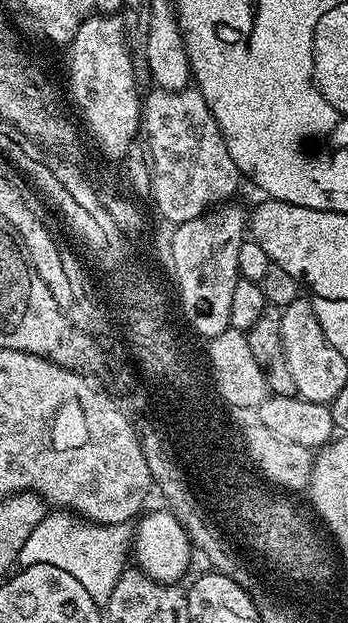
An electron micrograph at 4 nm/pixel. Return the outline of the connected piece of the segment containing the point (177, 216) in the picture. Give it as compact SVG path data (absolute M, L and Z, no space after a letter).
M196 88L184 90L150 89L143 98L140 133L145 134L144 149L152 171L151 199L157 210L170 224L195 220L201 214L207 214L218 204L225 204L243 182L235 160L231 160L231 152L227 152L227 144L215 124L215 116L211 116L211 108L207 108L207 100L203 100L201 91Z

